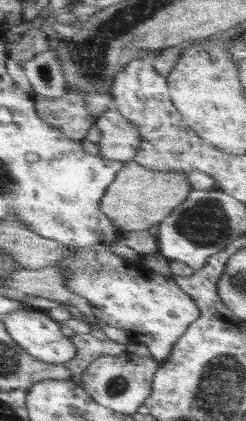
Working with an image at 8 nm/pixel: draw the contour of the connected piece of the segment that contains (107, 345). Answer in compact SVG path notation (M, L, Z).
M74 334L70 337L73 345L76 347L77 353L74 360L64 364L71 371L71 378L74 383L80 385L84 370L92 361L106 355L114 355L118 351L114 351L118 345L112 339L100 340L90 334Z

